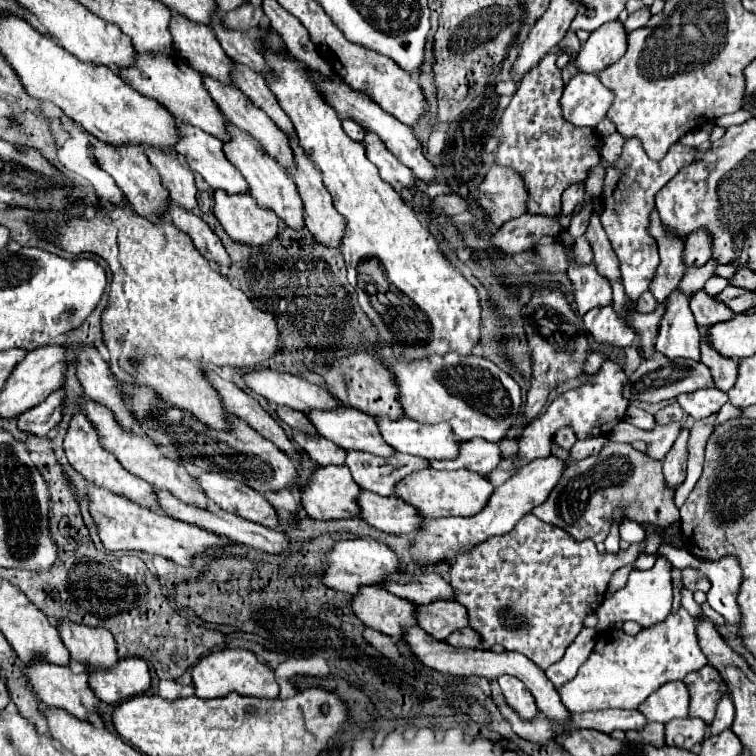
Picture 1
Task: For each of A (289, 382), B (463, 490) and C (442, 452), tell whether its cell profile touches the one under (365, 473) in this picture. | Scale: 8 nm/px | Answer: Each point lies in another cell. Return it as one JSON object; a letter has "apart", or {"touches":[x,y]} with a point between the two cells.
{"A":"apart","B":{"touches":[406,476]},"C":{"touches":[412,454]}}

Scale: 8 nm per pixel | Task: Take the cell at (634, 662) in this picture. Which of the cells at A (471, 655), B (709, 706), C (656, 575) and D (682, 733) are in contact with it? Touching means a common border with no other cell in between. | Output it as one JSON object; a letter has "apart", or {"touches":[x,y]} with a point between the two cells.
{"A":{"touches":[562,702]},"B":{"touches":[694,671]},"C":{"touches":[659,621]},"D":"apart"}

